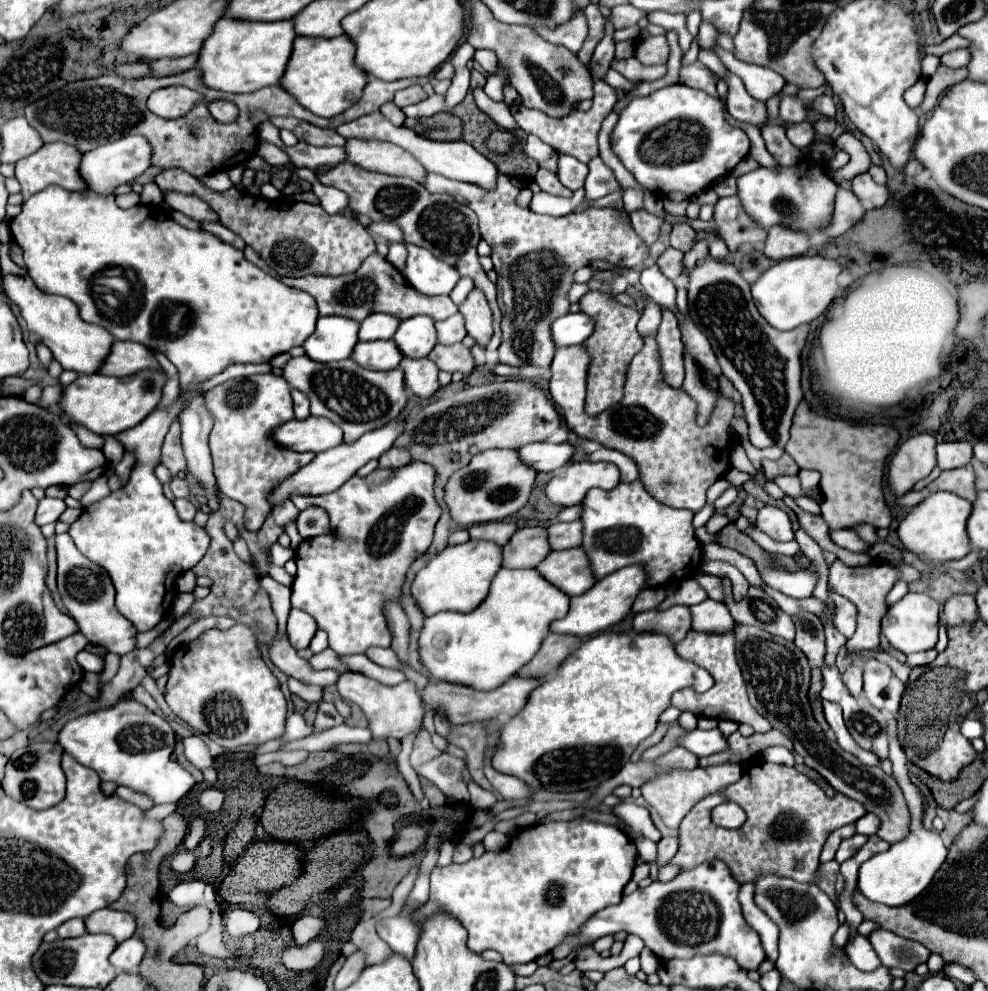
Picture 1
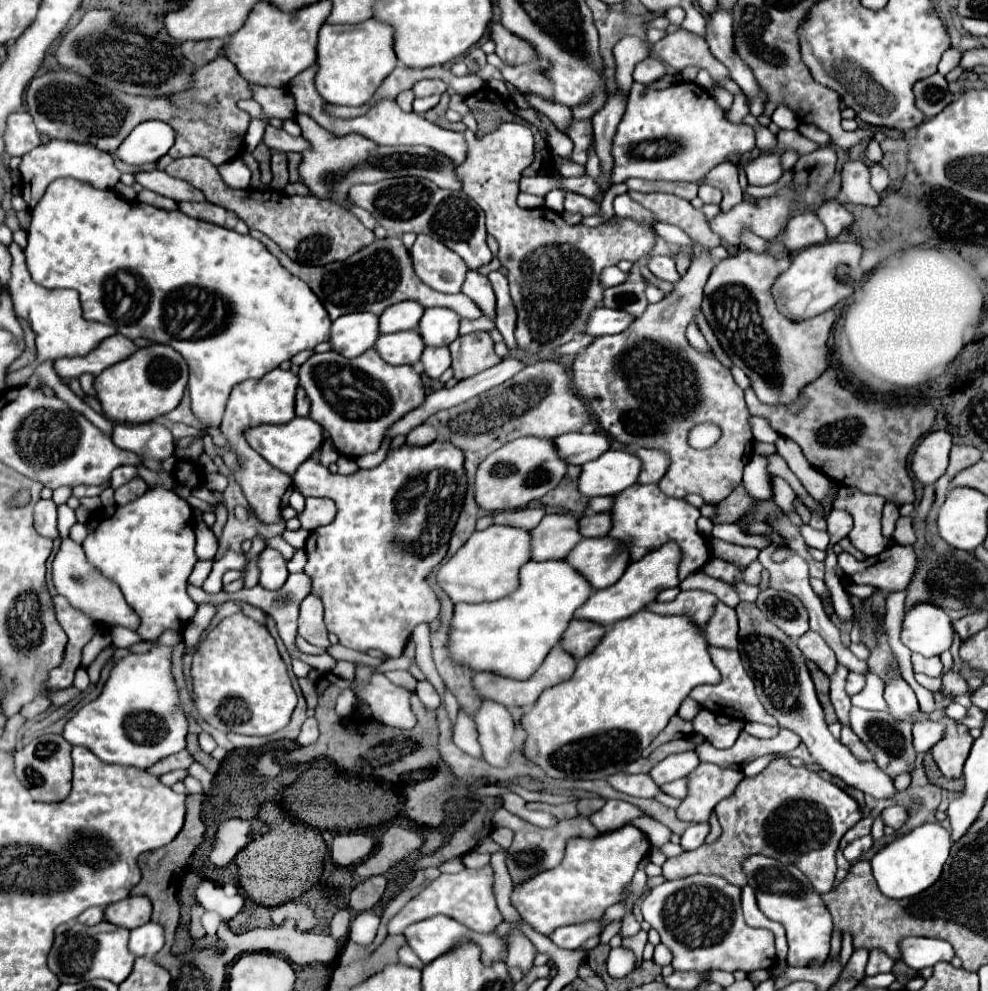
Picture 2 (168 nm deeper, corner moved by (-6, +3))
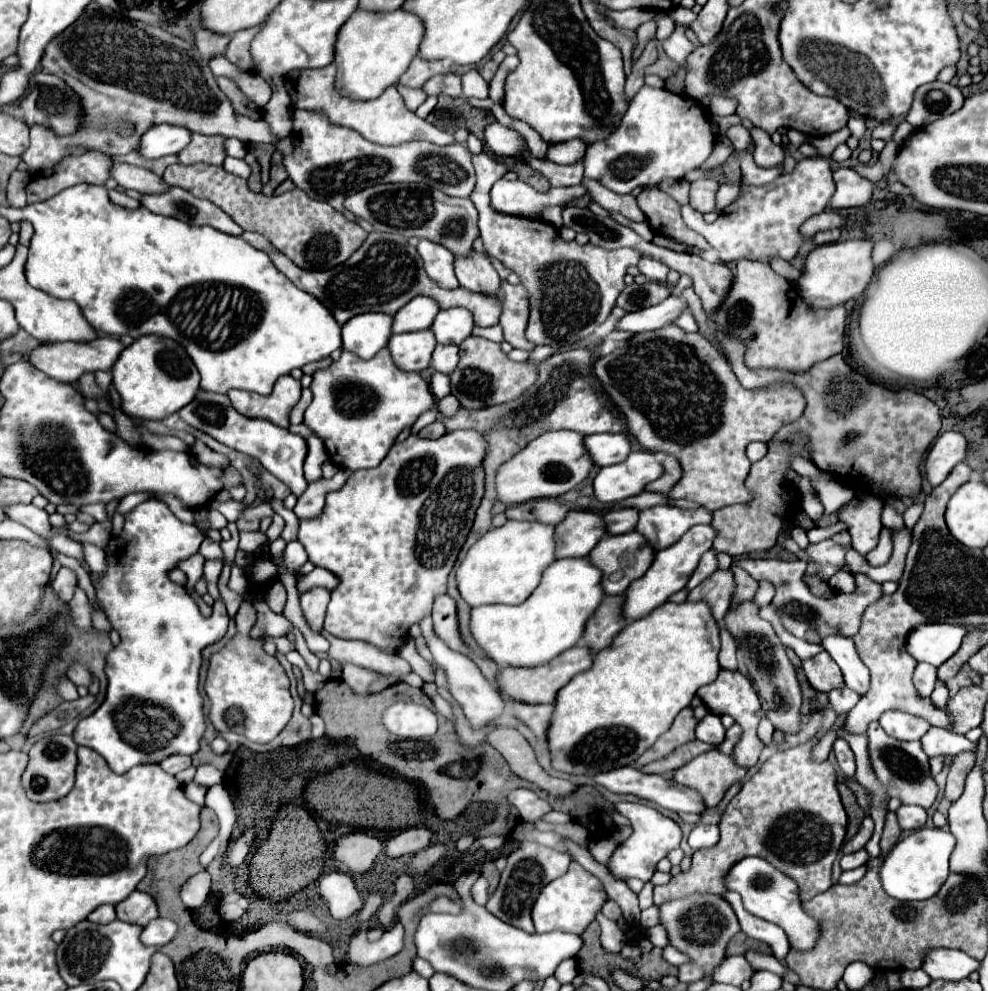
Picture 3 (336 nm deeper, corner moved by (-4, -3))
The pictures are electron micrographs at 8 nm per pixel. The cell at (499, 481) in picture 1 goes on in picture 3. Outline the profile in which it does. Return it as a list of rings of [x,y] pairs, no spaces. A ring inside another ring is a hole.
[[[549,431],[533,439],[523,451],[505,461],[495,473],[497,501],[505,505],[521,505],[531,499],[549,499],[577,487],[593,467],[583,449],[583,435],[575,431]]]

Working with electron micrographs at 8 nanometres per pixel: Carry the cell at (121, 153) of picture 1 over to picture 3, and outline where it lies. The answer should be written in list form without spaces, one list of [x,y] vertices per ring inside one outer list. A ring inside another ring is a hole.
[[[153,125],[147,129],[139,141],[137,153],[145,159],[161,159],[165,155],[175,155],[187,147],[191,131],[177,125]]]

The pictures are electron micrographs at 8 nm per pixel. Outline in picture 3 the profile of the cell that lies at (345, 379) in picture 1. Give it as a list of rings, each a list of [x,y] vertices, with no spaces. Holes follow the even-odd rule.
[[[387,349],[363,361],[343,351],[339,361],[313,373],[313,401],[305,411],[305,425],[325,443],[329,459],[345,469],[371,469],[391,449],[395,437],[411,427],[417,417],[435,407],[427,381],[419,373],[405,373],[391,361]]]

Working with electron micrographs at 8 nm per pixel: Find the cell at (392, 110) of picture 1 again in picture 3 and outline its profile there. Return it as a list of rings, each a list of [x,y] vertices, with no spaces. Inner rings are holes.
[[[397,85],[397,89],[399,89],[399,93],[405,101],[405,107],[409,111],[415,111],[427,99],[427,95],[421,89],[409,89],[409,87],[401,87],[401,85]]]

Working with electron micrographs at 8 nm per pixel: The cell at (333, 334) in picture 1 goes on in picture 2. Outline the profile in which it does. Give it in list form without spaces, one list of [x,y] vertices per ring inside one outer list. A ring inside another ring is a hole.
[[[349,313],[333,321],[329,343],[343,357],[359,357],[375,345],[379,335],[379,315]]]

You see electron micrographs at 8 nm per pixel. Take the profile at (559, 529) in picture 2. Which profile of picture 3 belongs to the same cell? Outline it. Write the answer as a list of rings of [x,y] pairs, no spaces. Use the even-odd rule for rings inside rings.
[[[569,511],[555,529],[555,557],[587,557],[605,535],[601,515],[591,511]]]

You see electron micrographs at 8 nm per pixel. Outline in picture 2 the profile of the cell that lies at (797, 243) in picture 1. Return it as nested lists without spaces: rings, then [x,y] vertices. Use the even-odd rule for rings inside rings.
[[[803,211],[787,223],[787,249],[803,249],[809,245],[823,243],[823,223],[813,211]]]

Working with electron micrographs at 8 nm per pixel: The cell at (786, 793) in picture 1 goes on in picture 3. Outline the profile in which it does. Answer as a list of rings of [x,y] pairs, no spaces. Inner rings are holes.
[[[817,739],[775,753],[747,783],[743,783],[741,791],[729,801],[721,815],[719,843],[695,851],[687,871],[673,875],[667,885],[657,885],[655,905],[691,893],[723,895],[727,891],[725,877],[729,869],[749,855],[767,859],[773,867],[797,879],[801,901],[809,901],[833,885],[831,865],[847,833],[847,813],[835,787],[835,769],[831,763],[811,761],[815,743]]]

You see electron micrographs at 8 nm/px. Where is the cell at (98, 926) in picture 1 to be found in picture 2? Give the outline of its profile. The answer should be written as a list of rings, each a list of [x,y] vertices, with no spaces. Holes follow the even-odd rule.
[[[129,895],[119,903],[105,907],[105,921],[135,929],[151,919],[151,901],[145,895]]]

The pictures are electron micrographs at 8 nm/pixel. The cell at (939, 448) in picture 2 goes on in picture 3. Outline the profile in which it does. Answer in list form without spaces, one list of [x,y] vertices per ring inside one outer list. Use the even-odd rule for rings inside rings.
[[[947,431],[937,437],[933,447],[927,451],[927,459],[925,459],[927,481],[933,487],[943,483],[949,471],[965,459],[965,447],[967,447],[967,441],[957,431]]]

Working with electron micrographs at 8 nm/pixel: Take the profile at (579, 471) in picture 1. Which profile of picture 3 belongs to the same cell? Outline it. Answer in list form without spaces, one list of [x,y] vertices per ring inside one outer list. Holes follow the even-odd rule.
[[[633,451],[617,465],[601,467],[593,479],[593,493],[603,503],[619,503],[643,491],[643,487],[661,477],[661,463],[655,453]]]

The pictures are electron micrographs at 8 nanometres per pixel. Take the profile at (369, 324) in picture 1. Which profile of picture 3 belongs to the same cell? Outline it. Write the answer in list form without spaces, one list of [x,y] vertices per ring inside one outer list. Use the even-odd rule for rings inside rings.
[[[425,297],[411,299],[405,307],[401,307],[401,311],[397,311],[397,315],[393,315],[391,331],[409,333],[409,331],[429,329],[437,311],[439,307],[437,303],[433,303],[433,299],[425,299]]]

